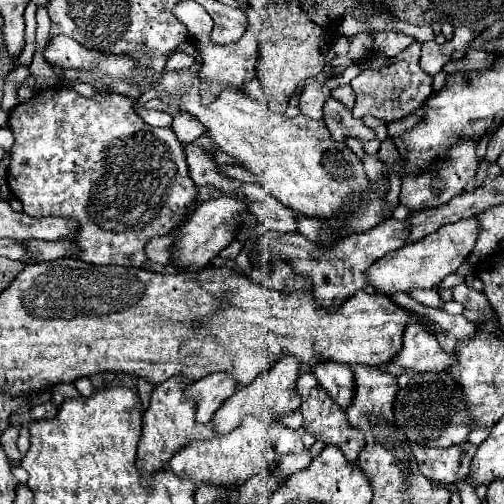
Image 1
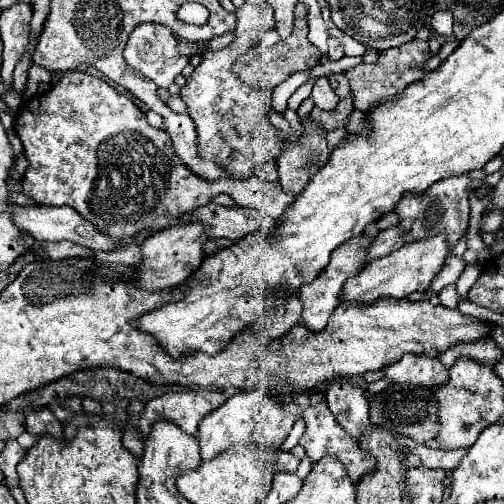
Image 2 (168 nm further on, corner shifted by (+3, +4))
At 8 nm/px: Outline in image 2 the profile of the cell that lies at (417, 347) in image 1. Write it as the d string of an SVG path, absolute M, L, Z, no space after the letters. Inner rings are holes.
M405 354L399 362L383 368L385 378L399 384L413 384L413 386L443 386L447 382L447 370L437 358Z

